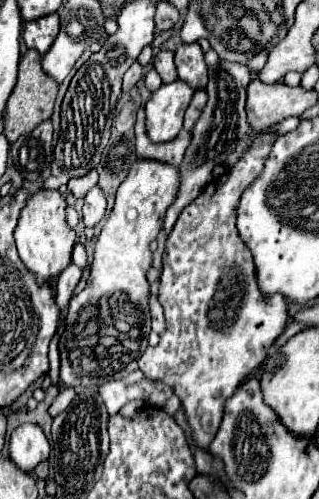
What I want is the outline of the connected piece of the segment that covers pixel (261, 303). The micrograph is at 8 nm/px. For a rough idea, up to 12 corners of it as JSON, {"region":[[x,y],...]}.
{"region":[[274,139],[180,213],[138,359],[204,451],[288,323],[236,229]]}

